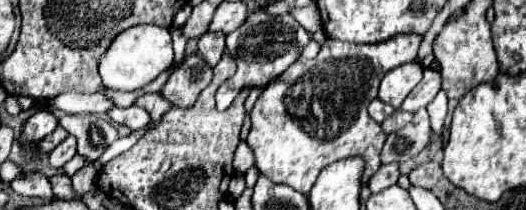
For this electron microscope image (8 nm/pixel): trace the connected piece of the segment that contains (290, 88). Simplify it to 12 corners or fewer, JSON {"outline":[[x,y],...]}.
{"outline":[[422,36],[326,40],[250,114],[258,170],[308,194],[346,156],[380,168],[366,110]]}

